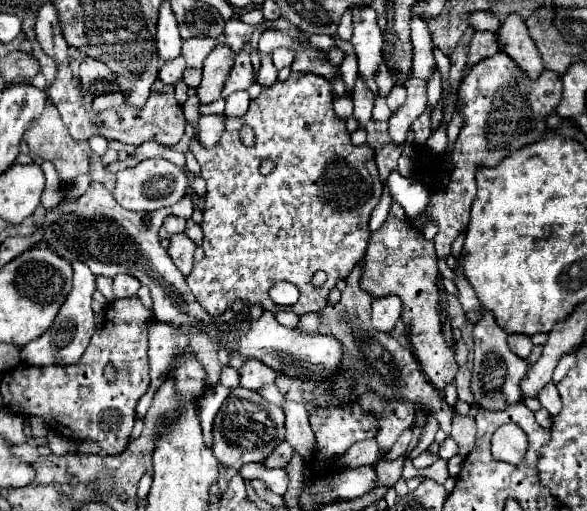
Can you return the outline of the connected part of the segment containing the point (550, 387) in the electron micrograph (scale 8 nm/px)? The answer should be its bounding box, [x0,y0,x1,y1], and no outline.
[538,382,562,416]

